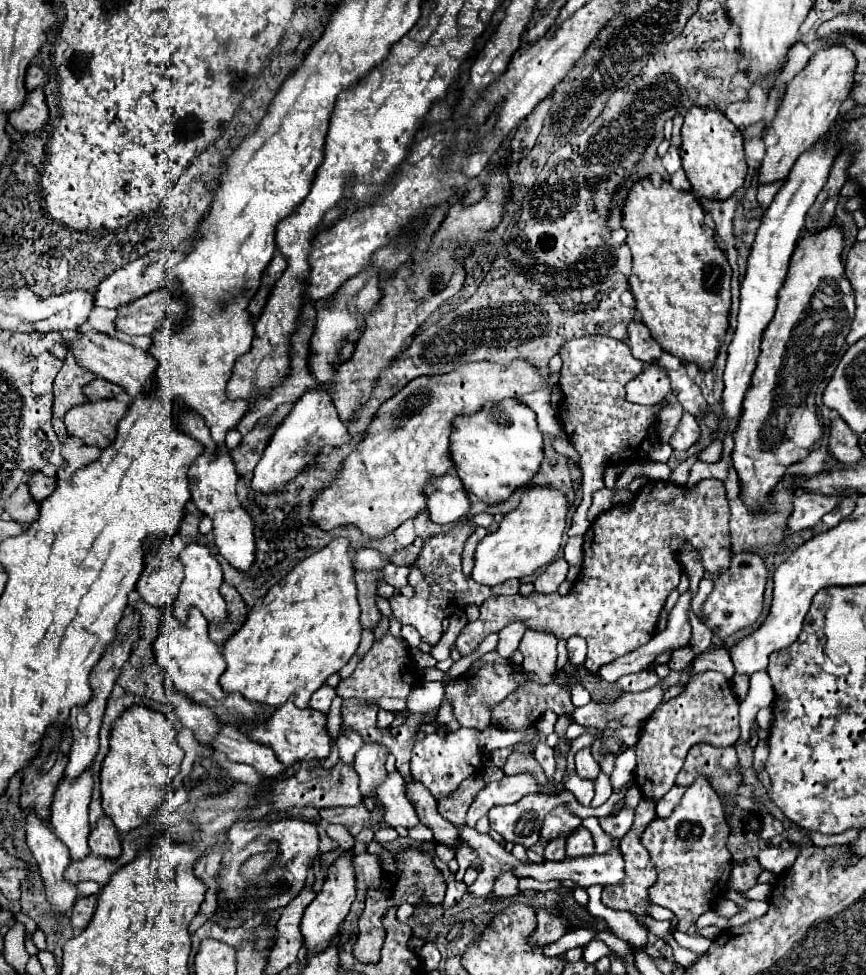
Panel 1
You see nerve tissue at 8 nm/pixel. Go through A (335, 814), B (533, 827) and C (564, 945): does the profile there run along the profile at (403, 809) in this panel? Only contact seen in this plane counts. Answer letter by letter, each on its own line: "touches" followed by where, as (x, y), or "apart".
A: touches (382, 805)
B: apart
C: apart

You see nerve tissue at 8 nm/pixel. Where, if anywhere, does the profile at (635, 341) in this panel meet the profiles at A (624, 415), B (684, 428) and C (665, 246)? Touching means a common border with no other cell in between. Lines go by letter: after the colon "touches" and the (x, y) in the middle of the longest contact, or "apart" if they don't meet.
A: touches (632, 352)
B: apart
C: touches (652, 336)

